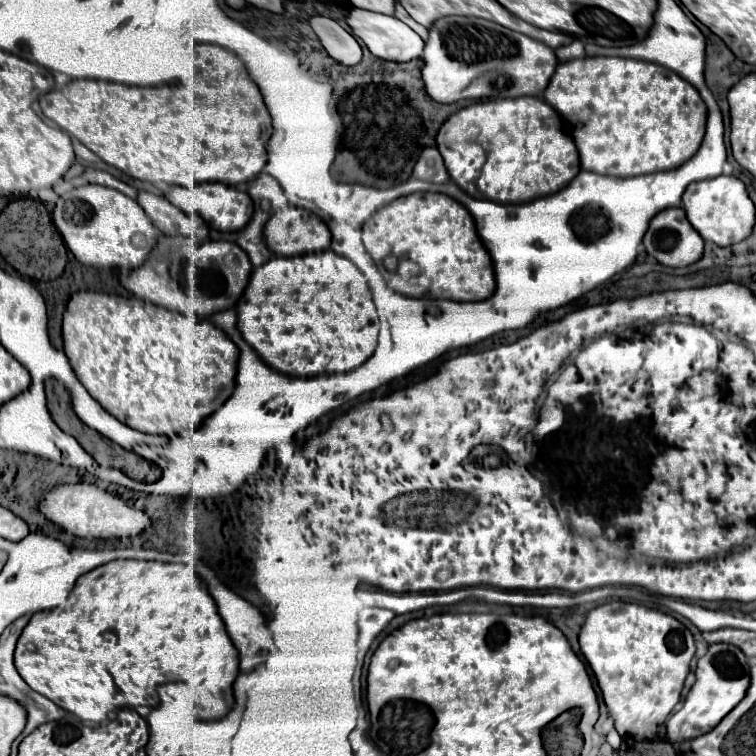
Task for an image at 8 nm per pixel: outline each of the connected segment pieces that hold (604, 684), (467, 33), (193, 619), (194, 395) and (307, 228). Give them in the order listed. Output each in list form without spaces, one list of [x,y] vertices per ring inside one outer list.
[[[607,603],[593,609],[579,633],[581,653],[591,665],[597,685],[603,693],[603,701],[615,719],[615,729],[619,735],[631,735],[635,739],[663,739],[665,721],[671,709],[677,705],[683,683],[691,671],[691,659],[695,655],[695,643],[691,631],[679,623],[675,617],[661,613],[657,609],[647,609],[637,603]]]
[[[477,17],[437,19],[429,27],[423,59],[425,89],[437,103],[521,95],[539,97],[557,67],[557,57],[545,43]]]
[[[119,559],[81,579],[83,585],[71,591],[63,607],[35,613],[17,641],[14,664],[33,691],[91,723],[105,721],[107,713],[121,707],[157,707],[157,687],[173,681],[201,683],[207,677],[217,677],[217,693],[231,697],[231,685],[239,675],[238,652],[205,583],[187,563]]]
[[[79,291],[63,315],[63,349],[89,395],[121,423],[151,435],[179,435],[199,427],[233,393],[239,349],[207,319],[191,319],[143,299]]]
[[[289,205],[265,225],[265,241],[275,255],[301,255],[329,249],[331,233],[315,213]]]

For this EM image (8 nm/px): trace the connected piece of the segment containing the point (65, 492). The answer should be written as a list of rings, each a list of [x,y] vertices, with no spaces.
[[[65,485],[55,487],[49,491],[43,499],[41,511],[47,519],[63,527],[65,531],[71,531],[79,537],[123,537],[123,535],[135,535],[143,531],[149,525],[149,517],[141,511],[135,511],[127,507],[121,499],[105,493],[103,489],[97,489],[95,485]]]

